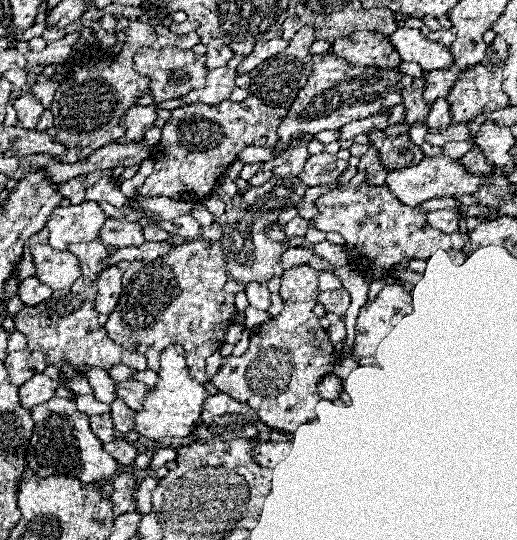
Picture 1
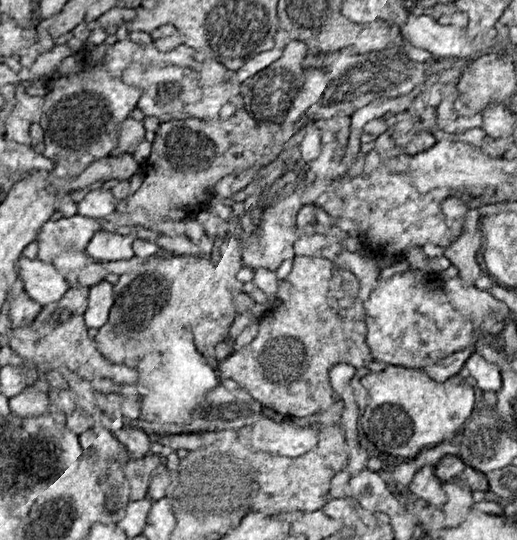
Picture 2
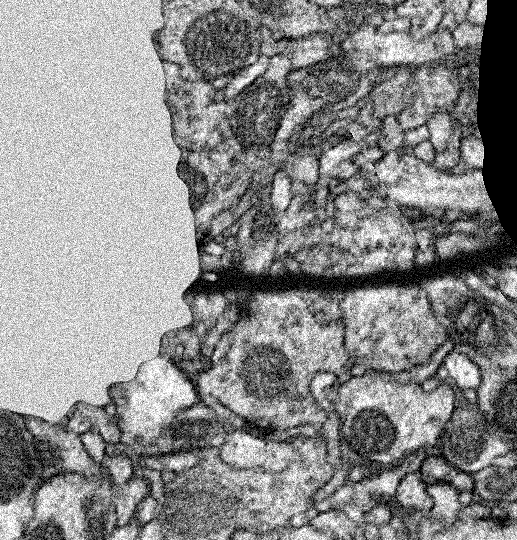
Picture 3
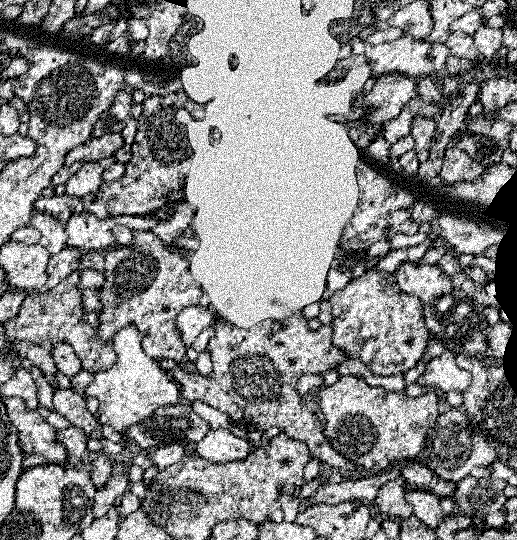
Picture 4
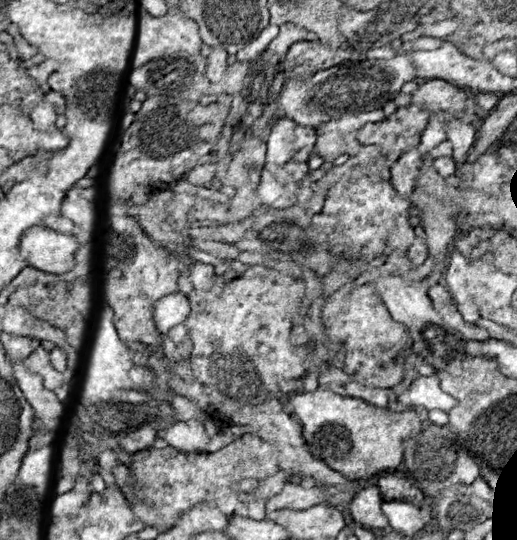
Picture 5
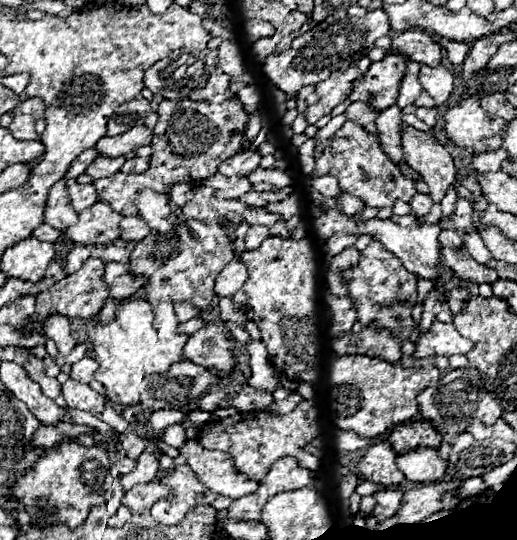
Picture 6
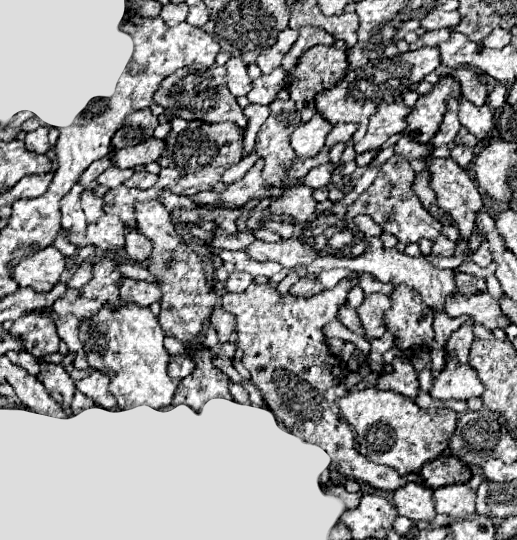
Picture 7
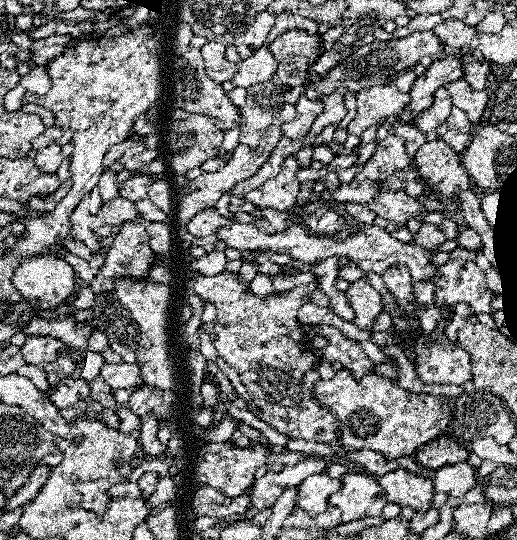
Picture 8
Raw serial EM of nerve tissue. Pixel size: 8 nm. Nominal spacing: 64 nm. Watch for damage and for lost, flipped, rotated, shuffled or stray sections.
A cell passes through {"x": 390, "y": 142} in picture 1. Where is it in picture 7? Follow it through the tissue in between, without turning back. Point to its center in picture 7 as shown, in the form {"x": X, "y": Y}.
{"x": 422, "y": 126}

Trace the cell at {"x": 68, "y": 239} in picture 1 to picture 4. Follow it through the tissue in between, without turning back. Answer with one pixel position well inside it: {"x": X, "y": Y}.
{"x": 62, "y": 207}

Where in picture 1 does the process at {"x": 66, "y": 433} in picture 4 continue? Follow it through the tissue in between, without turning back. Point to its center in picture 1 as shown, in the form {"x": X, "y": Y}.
{"x": 102, "y": 426}

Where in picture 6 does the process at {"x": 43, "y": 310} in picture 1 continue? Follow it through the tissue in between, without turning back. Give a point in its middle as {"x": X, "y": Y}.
{"x": 80, "y": 296}

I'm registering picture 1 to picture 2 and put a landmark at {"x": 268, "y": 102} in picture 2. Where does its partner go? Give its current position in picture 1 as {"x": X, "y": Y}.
{"x": 279, "y": 88}

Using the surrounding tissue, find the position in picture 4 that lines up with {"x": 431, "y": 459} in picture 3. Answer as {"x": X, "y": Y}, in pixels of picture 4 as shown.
{"x": 412, "y": 466}

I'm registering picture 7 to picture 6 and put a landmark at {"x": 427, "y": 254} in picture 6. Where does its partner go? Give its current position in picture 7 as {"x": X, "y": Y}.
{"x": 447, "y": 296}

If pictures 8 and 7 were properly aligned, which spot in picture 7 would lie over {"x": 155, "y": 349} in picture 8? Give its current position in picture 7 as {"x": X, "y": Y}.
{"x": 123, "y": 364}

